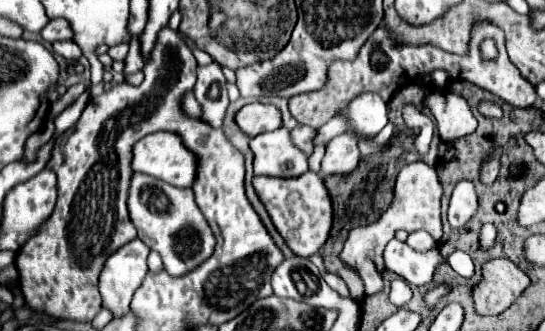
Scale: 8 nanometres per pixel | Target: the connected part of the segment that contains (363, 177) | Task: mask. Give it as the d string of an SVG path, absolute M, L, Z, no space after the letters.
M406 138L406 142L402 142L402 146L394 146L394 150L388 150L388 152L376 152L372 156L366 156L354 172L350 174L334 174L334 176L328 176L324 182L326 182L326 188L332 196L332 206L334 206L334 226L332 226L332 232L330 232L330 238L324 246L324 264L328 268L328 272L332 274L338 274L340 278L346 280L348 288L350 288L350 294L354 300L362 300L364 298L364 286L362 286L362 280L358 278L358 274L350 272L346 266L340 264L338 260L338 254L348 238L348 232L356 226L362 226L362 224L372 224L376 222L380 216L382 216L382 196L384 196L384 210L388 210L388 206L392 204L392 194L394 194L394 180L396 180L396 174L402 170L404 164L408 162L414 162L414 160L422 160L426 162L428 166L436 166L438 162L438 156L436 156L436 148L430 148L430 152L426 156L420 156L412 144L412 140Z

